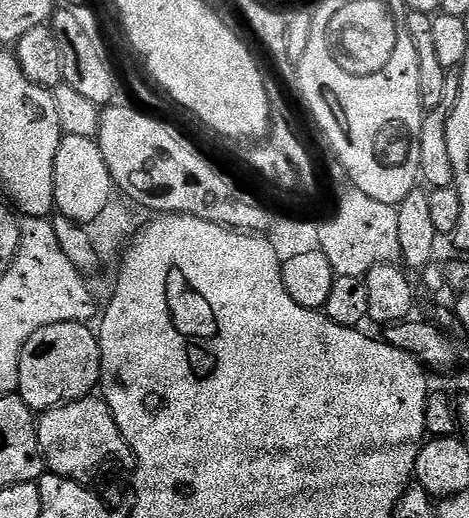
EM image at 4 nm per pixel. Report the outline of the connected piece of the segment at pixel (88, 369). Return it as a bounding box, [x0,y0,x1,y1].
[17,321,102,415]

